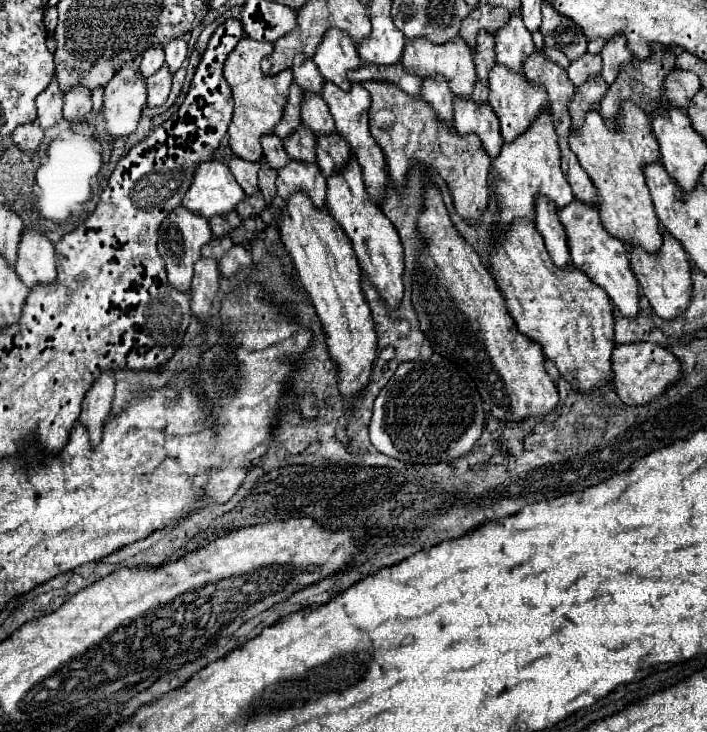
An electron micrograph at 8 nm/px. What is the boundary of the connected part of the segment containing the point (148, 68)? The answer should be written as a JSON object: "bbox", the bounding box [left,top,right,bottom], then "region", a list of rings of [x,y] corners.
{"bbox":[141,45,165,79],"region":[[[155,45],[155,47],[149,47],[145,53],[143,53],[143,59],[141,59],[141,75],[147,79],[149,75],[157,73],[159,67],[165,63],[165,53],[163,53],[163,45]]]}

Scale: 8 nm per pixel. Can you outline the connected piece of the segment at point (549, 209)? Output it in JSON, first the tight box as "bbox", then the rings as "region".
{"bbox":[535,195,569,265],"region":[[[545,195],[537,197],[535,203],[535,225],[537,231],[545,239],[545,247],[549,257],[555,265],[567,265],[569,263],[569,249],[565,239],[565,229],[561,227],[557,219],[557,205],[551,199],[545,199]]]}

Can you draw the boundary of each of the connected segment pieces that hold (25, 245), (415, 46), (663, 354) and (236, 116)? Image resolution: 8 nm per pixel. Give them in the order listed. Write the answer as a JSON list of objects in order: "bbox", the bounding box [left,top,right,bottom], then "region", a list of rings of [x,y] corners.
[{"bbox":[15,229,57,287],"region":[[[23,229],[15,271],[27,287],[53,283],[53,279],[57,277],[53,243],[37,229]]]},{"bbox":[401,37,477,97],"region":[[[427,37],[411,39],[411,41],[407,41],[407,45],[403,49],[401,63],[403,63],[403,67],[407,71],[417,73],[423,79],[427,75],[439,75],[439,73],[443,73],[445,79],[447,79],[447,83],[449,83],[449,87],[451,87],[451,91],[453,91],[453,95],[457,95],[457,97],[469,97],[473,93],[473,83],[477,79],[475,67],[473,67],[473,53],[471,53],[469,45],[461,37],[455,37],[453,41],[443,43],[443,45],[431,43]]]},{"bbox":[611,343,679,405],"region":[[[655,343],[617,345],[611,355],[611,363],[613,363],[611,385],[625,405],[645,405],[679,379],[679,361],[669,349],[659,347]]]},{"bbox":[223,35,293,161],"region":[[[245,35],[237,43],[237,47],[229,53],[229,57],[223,65],[223,75],[233,91],[233,101],[235,101],[233,119],[229,123],[229,147],[237,157],[241,157],[245,161],[261,161],[263,151],[261,151],[259,139],[265,133],[273,133],[273,127],[279,123],[285,101],[287,101],[289,85],[293,81],[291,69],[285,69],[273,77],[269,77],[261,71],[261,67],[259,67],[261,59],[271,53],[273,53],[271,43],[261,43],[261,41],[255,41]]]}]

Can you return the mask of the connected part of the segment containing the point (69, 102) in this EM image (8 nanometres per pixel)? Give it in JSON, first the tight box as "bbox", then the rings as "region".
{"bbox":[63,85,91,121],"region":[[[75,85],[71,87],[65,95],[63,95],[63,117],[65,119],[73,119],[73,121],[79,121],[79,119],[85,119],[87,113],[91,111],[91,91],[85,87],[85,85]]]}

